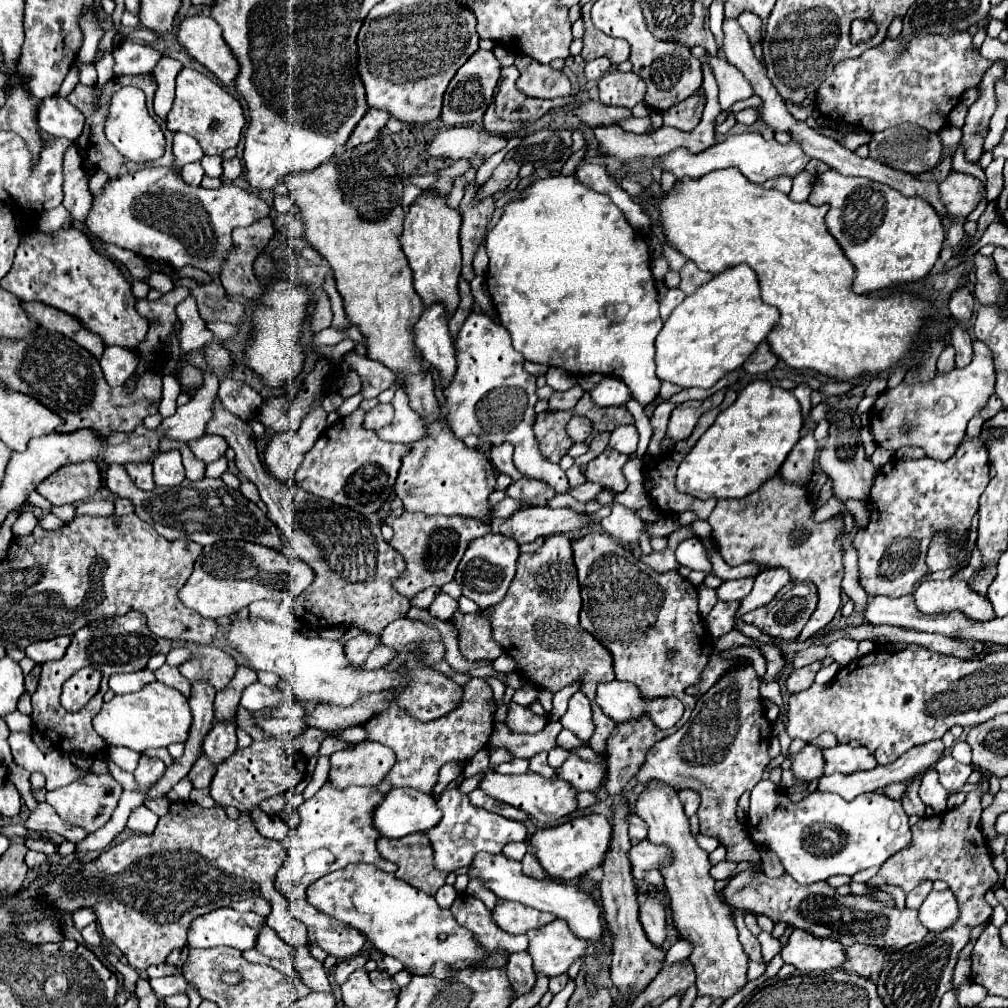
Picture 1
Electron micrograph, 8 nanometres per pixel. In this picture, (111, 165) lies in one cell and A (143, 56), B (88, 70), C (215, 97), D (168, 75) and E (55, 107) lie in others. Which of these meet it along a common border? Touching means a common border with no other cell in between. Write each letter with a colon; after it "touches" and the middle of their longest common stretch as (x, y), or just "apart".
A: touches (132, 74)
B: touches (86, 84)
C: touches (168, 127)
D: touches (153, 97)
E: touches (80, 113)

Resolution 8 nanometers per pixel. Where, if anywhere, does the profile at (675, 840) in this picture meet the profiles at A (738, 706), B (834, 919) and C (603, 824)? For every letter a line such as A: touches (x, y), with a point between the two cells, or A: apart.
A: touches (662, 782)
B: touches (724, 900)
C: apart

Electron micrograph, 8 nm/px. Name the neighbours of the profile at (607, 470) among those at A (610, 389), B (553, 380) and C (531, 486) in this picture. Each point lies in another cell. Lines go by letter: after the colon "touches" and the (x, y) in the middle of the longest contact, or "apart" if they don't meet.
A: apart
B: apart
C: apart

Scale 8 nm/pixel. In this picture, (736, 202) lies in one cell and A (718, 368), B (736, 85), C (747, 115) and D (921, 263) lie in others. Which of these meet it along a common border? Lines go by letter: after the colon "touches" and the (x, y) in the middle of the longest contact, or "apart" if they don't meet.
A: touches (760, 291)
B: apart
C: apart
D: touches (842, 250)

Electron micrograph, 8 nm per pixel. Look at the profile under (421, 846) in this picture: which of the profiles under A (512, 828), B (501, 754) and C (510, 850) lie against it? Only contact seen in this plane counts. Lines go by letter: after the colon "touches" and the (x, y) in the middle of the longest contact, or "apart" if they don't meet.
A: touches (431, 854)
B: apart
C: apart

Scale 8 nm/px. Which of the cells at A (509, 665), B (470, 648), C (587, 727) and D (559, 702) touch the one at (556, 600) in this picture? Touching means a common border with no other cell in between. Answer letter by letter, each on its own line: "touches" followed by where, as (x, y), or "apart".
A: touches (514, 660)
B: touches (494, 638)
C: touches (592, 714)
D: touches (569, 685)

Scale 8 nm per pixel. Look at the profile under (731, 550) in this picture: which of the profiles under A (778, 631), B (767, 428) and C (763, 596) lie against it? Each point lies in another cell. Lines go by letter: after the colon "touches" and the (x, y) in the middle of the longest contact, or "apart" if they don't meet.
A: touches (814, 610)
B: touches (749, 493)
C: touches (779, 567)

